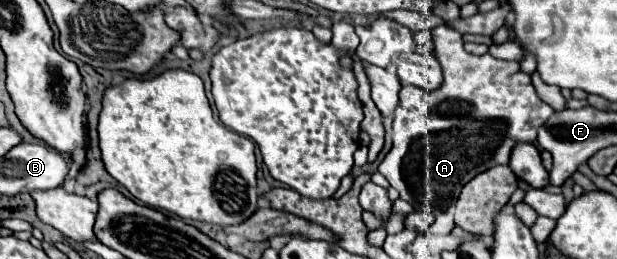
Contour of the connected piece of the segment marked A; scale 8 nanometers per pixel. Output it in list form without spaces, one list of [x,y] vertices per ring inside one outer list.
[[[442,24],[433,30],[435,58],[443,68],[443,86],[435,92],[421,90],[417,86],[402,85],[399,93],[399,106],[393,120],[393,148],[379,164],[379,172],[389,180],[389,184],[409,200],[417,210],[429,208],[435,214],[435,224],[427,230],[429,234],[449,234],[453,228],[455,202],[461,188],[477,174],[497,166],[507,164],[509,154],[519,142],[535,142],[539,126],[553,114],[553,108],[545,104],[533,84],[531,76],[519,70],[517,62],[507,62],[493,58],[491,54],[473,56],[465,52],[461,34]]]

